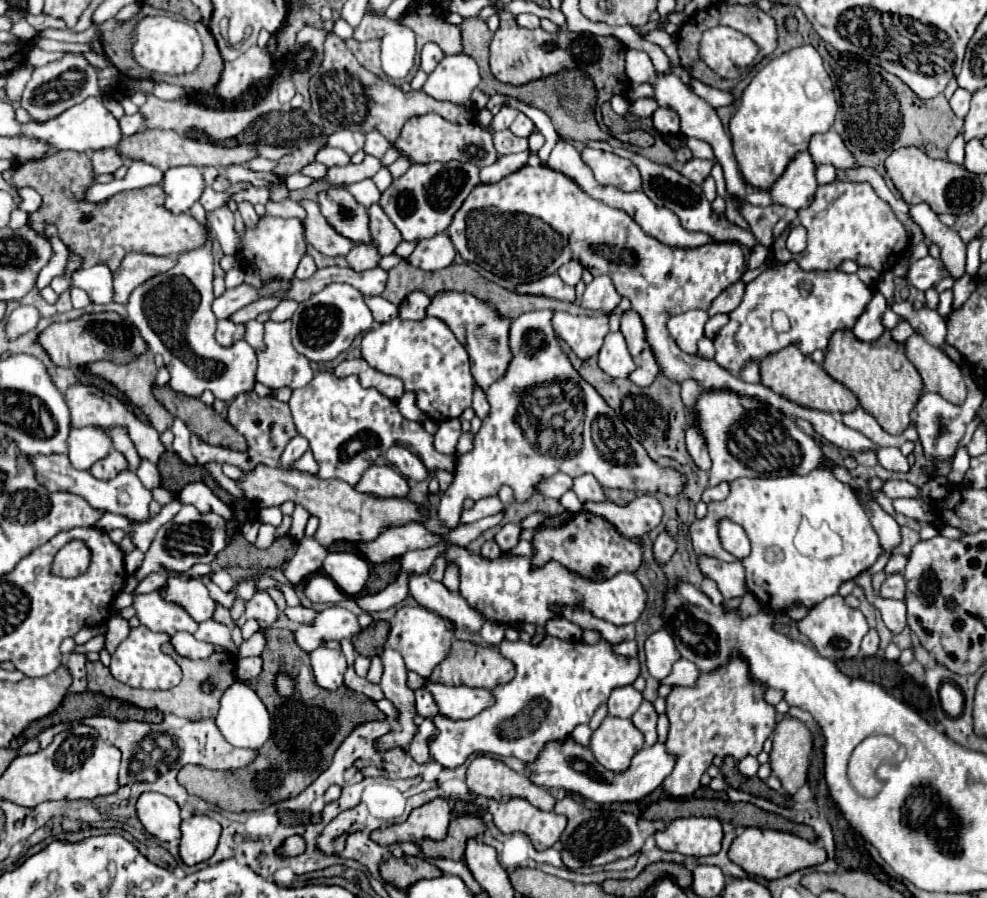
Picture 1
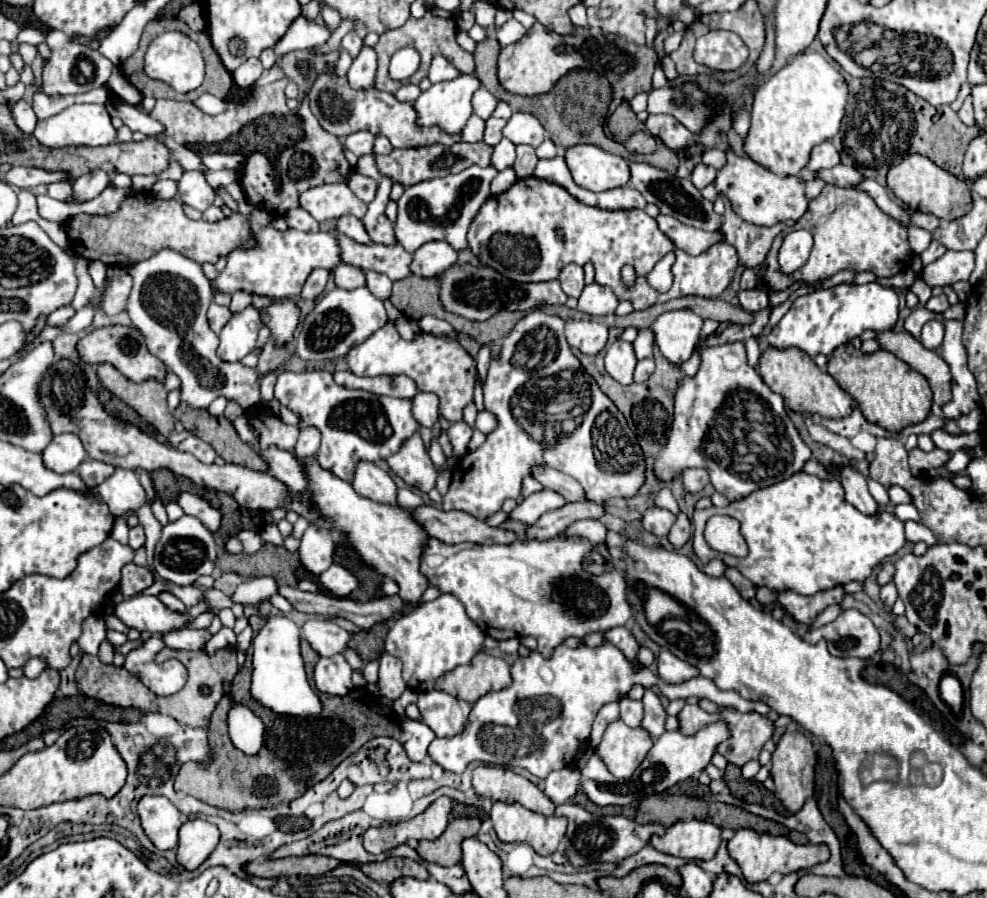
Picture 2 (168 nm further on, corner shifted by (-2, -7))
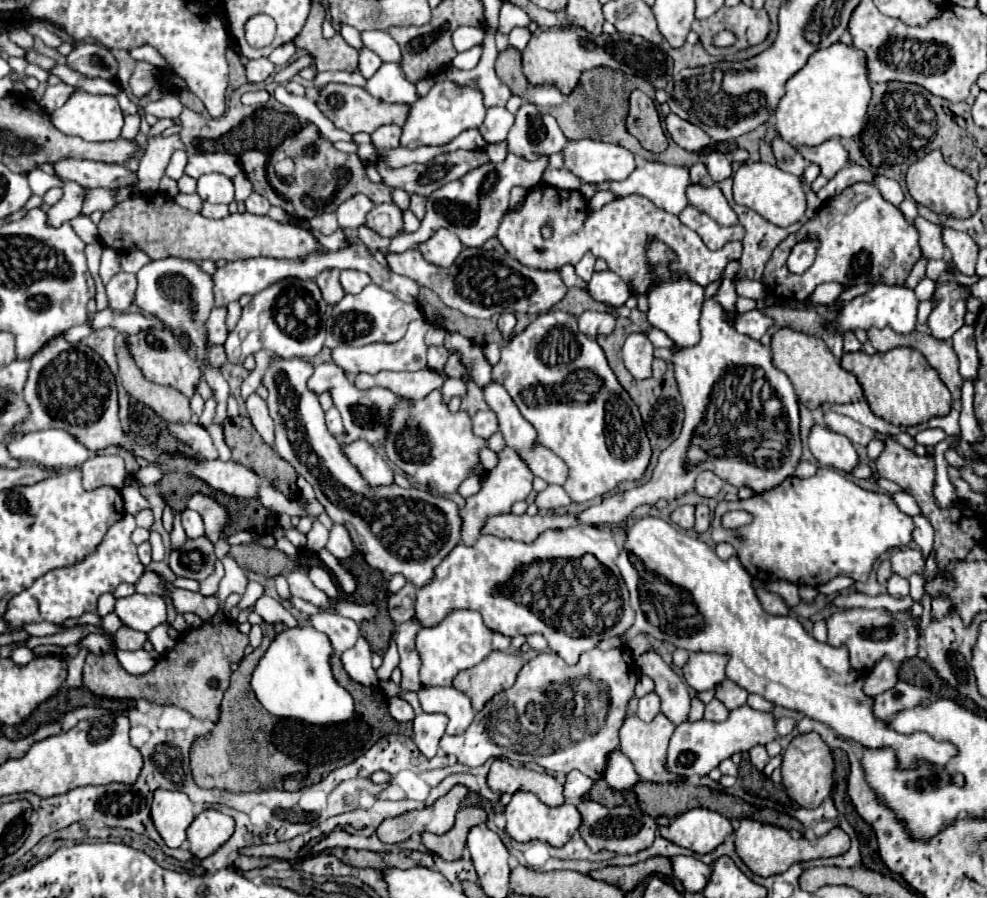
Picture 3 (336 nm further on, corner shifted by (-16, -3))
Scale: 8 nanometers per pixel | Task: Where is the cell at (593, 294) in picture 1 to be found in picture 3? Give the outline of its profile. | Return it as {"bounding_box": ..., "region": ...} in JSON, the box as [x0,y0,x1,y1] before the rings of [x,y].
{"bounding_box":[588,270,630,308],"region":[[[604,270],[604,272],[594,272],[592,280],[588,282],[588,294],[598,302],[618,308],[626,304],[630,290],[628,284],[618,274],[614,274],[612,270]]]}

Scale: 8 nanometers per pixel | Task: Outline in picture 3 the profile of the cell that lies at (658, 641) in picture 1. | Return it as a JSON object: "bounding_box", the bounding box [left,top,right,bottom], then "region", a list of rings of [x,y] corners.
{"bounding_box":[682,652,728,692],"region":[[[692,652],[688,656],[688,662],[682,666],[682,674],[688,686],[694,688],[696,692],[712,690],[726,678],[724,676],[726,662],[728,662],[728,656],[722,656],[722,654]]]}

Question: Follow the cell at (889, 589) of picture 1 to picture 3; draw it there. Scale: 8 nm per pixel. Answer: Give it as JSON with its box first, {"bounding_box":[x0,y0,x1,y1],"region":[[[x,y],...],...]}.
{"bounding_box":[888,574,908,598],"region":[[[892,574],[892,578],[888,580],[888,594],[894,598],[908,596],[908,580],[900,578],[898,574]]]}

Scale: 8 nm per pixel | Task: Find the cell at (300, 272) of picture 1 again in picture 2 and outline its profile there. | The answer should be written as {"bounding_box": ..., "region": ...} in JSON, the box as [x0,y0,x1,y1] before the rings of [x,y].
{"bounding_box":[302,270,330,300],"region":[[[314,270],[306,284],[304,284],[304,290],[302,290],[302,298],[304,300],[316,300],[322,292],[324,292],[324,286],[328,282],[328,276],[330,276],[330,270]]]}

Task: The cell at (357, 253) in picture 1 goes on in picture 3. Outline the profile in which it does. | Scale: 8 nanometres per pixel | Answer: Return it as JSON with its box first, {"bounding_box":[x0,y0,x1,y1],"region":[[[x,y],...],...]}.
{"bounding_box":[340,270,372,294],"region":[[[342,270],[340,272],[340,284],[346,294],[358,294],[370,282],[372,280],[366,272],[360,272],[360,270]]]}

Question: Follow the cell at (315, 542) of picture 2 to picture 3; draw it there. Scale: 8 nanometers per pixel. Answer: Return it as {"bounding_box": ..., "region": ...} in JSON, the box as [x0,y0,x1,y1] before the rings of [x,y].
{"bounding_box":[326,524,354,560],"region":[[[334,524],[334,526],[332,526],[332,530],[330,530],[330,540],[328,540],[328,544],[326,544],[326,550],[328,550],[330,554],[334,554],[338,560],[344,560],[344,558],[352,556],[354,544],[352,544],[352,540],[350,540],[350,536],[348,536],[348,530],[346,530],[344,526],[340,526],[340,524]]]}

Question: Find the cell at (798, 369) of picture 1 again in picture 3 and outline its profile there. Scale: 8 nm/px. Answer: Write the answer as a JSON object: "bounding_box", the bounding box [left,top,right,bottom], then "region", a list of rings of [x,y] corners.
{"bounding_box":[772,328,864,408],"region":[[[790,328],[776,330],[772,336],[772,362],[778,370],[782,370],[790,378],[798,394],[798,400],[808,408],[818,408],[826,402],[854,404],[864,398],[856,376],[840,366],[840,362],[832,356],[826,342],[818,336],[808,336]]]}

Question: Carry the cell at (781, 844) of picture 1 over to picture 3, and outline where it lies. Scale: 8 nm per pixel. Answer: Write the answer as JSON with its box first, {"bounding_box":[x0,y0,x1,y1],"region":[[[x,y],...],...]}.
{"bounding_box":[736,820,850,876],"region":[[[740,820],[736,834],[736,852],[740,860],[758,876],[774,876],[782,874],[796,862],[806,862],[814,858],[830,858],[830,856],[840,856],[846,854],[850,848],[850,838],[844,830],[832,828],[830,834],[818,838],[818,840],[806,840],[806,838],[794,838],[788,830],[772,826],[772,824],[762,824],[758,820]]]}

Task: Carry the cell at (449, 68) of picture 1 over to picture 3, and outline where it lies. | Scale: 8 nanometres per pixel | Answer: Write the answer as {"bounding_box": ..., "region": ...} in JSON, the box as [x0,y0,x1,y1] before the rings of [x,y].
{"bounding_box":[400,80,486,150],"region":[[[450,80],[438,82],[424,98],[416,102],[416,106],[410,108],[410,116],[402,128],[400,146],[414,150],[424,144],[434,144],[434,146],[446,144],[452,138],[456,138],[460,132],[478,128],[480,122],[484,122],[484,114],[486,114],[486,108],[482,104],[480,90],[472,86],[456,86]]]}

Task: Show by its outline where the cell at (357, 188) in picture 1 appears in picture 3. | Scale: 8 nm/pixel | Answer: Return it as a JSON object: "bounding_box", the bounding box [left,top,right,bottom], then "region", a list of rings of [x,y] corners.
{"bounding_box":[336,194,376,228],"region":[[[354,194],[352,198],[348,198],[348,202],[342,202],[336,210],[338,216],[338,224],[340,228],[358,228],[364,224],[364,218],[368,214],[368,210],[372,210],[376,204],[364,196],[364,194]]]}

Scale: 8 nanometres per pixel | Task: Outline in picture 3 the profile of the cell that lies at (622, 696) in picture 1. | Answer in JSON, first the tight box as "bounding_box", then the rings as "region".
{"bounding_box":[636,692,660,722],"region":[[[654,692],[646,694],[644,698],[640,698],[640,702],[638,702],[638,710],[636,710],[636,716],[638,716],[640,720],[644,720],[644,722],[652,722],[654,716],[656,716],[658,712],[660,712],[660,698],[658,698]]]}

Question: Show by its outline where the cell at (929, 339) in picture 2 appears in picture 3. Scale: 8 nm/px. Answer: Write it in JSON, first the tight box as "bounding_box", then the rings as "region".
{"bounding_box":[928,282,968,340],"region":[[[946,282],[946,284],[936,286],[934,298],[938,300],[938,304],[928,318],[928,326],[934,338],[950,340],[952,334],[964,324],[964,312],[966,312],[964,298],[966,296],[968,292],[960,284]]]}

